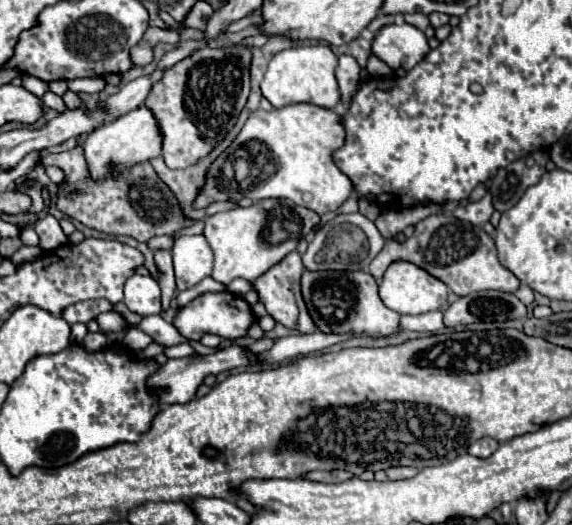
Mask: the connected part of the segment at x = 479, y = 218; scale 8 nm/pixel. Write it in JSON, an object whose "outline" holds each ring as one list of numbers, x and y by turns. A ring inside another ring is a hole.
{"outline":[[489,194,479,200,479,202,473,202,473,204,467,204,467,206,457,206,453,210,453,216,458,220,469,222,471,224,485,224,489,218,491,218,491,200,489,200]]}

